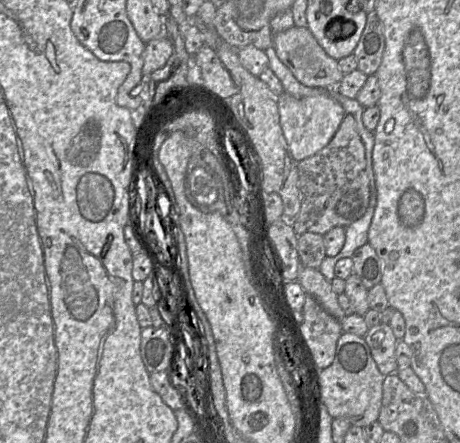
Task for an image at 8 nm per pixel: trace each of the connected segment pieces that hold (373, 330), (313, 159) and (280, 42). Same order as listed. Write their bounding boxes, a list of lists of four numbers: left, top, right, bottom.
[[364,324,399,376],[291,114,369,235],[273,26,344,89]]

